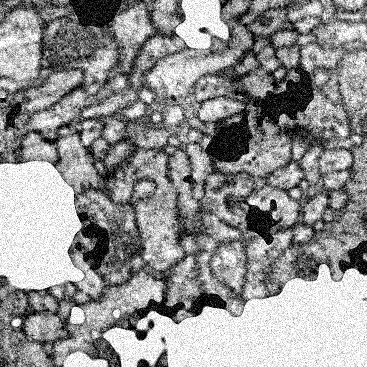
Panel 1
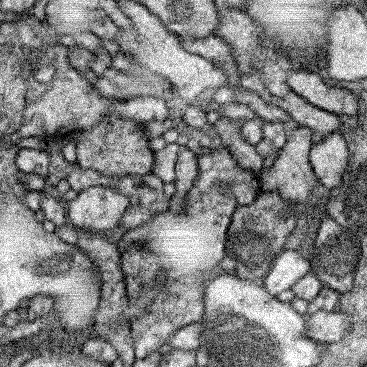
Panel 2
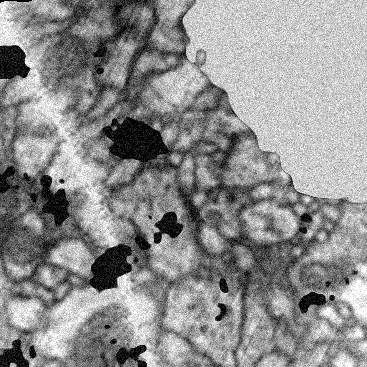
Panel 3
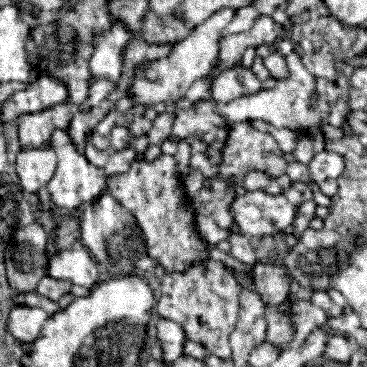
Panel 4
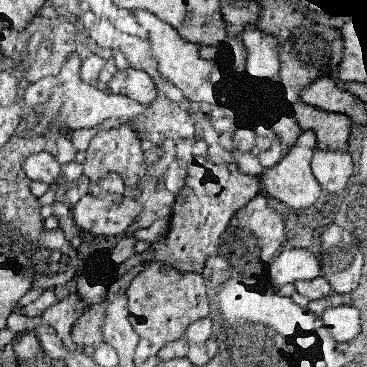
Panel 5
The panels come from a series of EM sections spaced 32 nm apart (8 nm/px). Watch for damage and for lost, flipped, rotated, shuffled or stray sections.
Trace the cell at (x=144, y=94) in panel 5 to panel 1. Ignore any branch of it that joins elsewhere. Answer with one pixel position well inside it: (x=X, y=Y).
(x=258, y=84)

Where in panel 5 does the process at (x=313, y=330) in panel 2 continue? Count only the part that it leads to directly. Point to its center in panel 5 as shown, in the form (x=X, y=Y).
(x=345, y=322)

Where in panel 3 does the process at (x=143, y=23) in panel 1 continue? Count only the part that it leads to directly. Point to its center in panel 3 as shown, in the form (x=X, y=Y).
(x=119, y=53)

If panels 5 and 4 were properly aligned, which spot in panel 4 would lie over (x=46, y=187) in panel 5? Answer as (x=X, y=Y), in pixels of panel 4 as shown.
(x=320, y=187)

